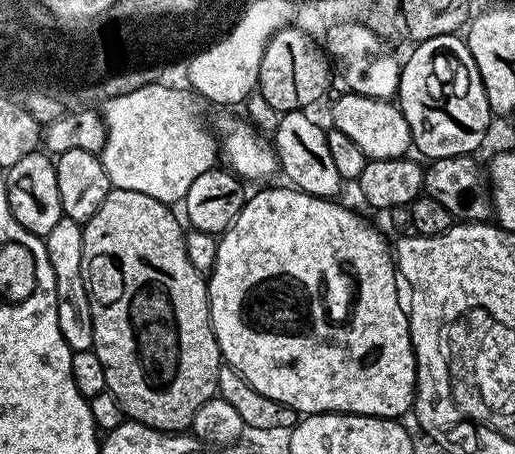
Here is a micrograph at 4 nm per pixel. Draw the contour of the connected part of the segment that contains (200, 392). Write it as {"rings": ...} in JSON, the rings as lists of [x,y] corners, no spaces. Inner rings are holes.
{"rings":[[[113,187],[107,193],[107,201],[99,205],[95,217],[91,217],[82,226],[83,233],[83,273],[85,285],[89,288],[89,308],[93,322],[93,352],[103,361],[103,374],[107,376],[107,390],[119,401],[122,411],[128,418],[139,421],[143,425],[151,425],[160,431],[185,431],[192,428],[193,418],[208,399],[217,395],[217,374],[223,365],[221,350],[213,332],[213,322],[209,319],[209,289],[207,279],[202,272],[191,265],[191,257],[187,257],[185,248],[186,232],[181,231],[182,220],[172,215],[170,204],[155,201],[155,197],[147,197],[147,193],[135,193],[135,189],[119,189]]]}

